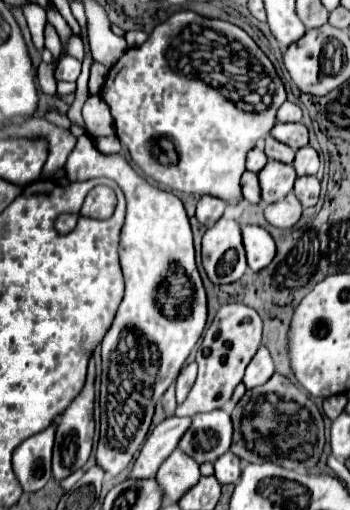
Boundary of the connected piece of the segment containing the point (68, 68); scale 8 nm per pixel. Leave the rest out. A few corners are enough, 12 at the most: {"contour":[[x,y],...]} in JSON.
{"contour":[[66,56],[56,68],[56,80],[76,82],[82,64]]}

